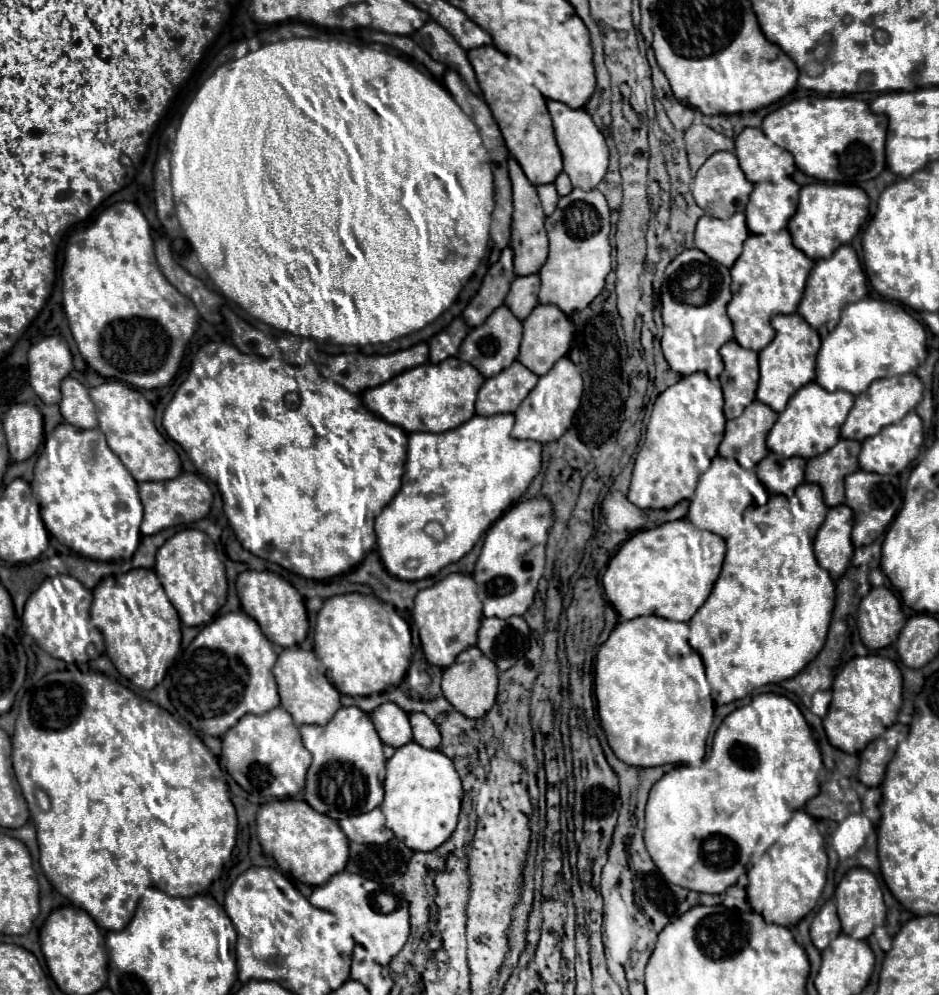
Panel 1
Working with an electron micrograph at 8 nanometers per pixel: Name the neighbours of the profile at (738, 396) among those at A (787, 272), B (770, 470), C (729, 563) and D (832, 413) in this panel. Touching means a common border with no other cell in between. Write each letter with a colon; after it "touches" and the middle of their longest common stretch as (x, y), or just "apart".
A: touches (743, 346)
B: apart
C: apart
D: apart

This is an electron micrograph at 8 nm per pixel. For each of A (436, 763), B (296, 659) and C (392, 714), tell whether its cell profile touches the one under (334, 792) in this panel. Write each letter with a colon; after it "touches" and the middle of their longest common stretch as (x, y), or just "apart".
A: touches (383, 784)
B: touches (323, 723)
C: touches (375, 729)

